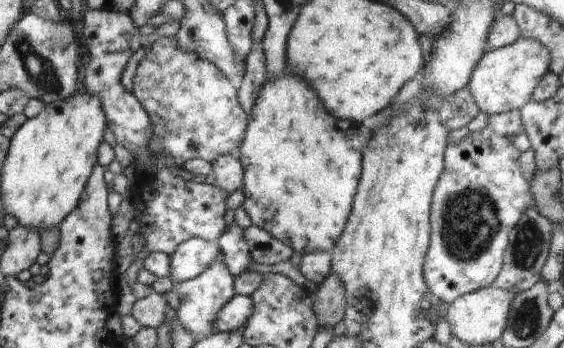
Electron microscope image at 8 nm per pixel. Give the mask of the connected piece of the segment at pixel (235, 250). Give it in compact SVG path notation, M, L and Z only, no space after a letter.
M232 224L220 235L217 243L221 250L221 260L232 276L238 276L248 268L251 256L244 238L244 230Z

